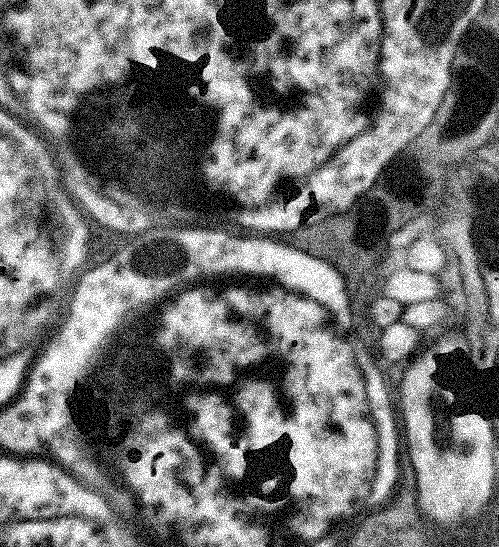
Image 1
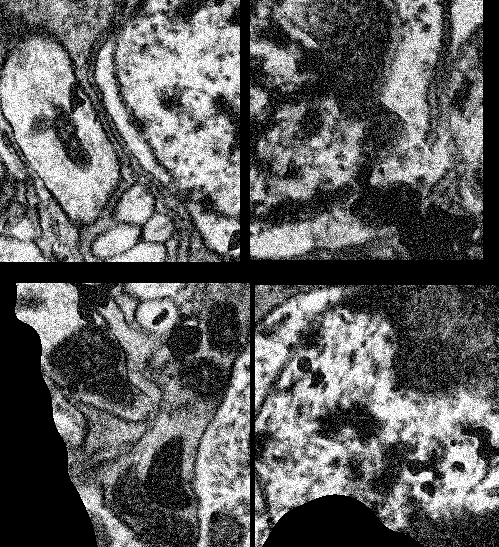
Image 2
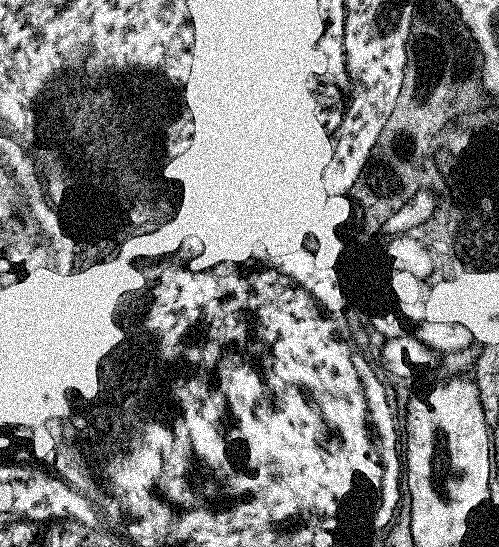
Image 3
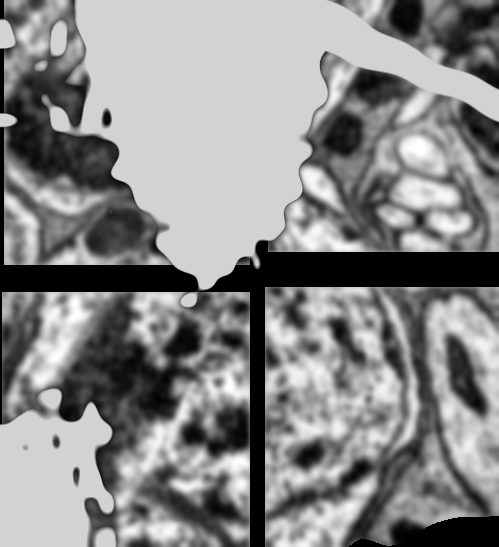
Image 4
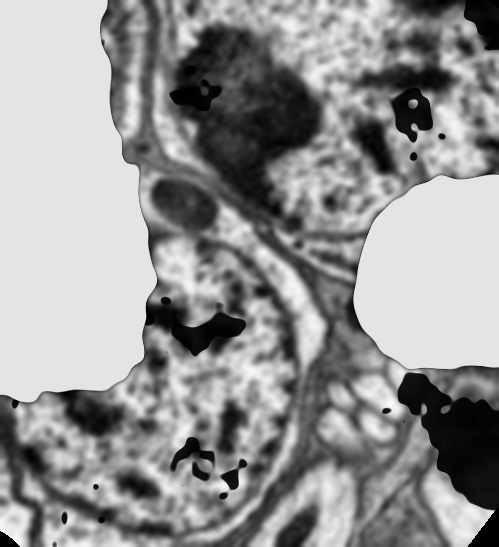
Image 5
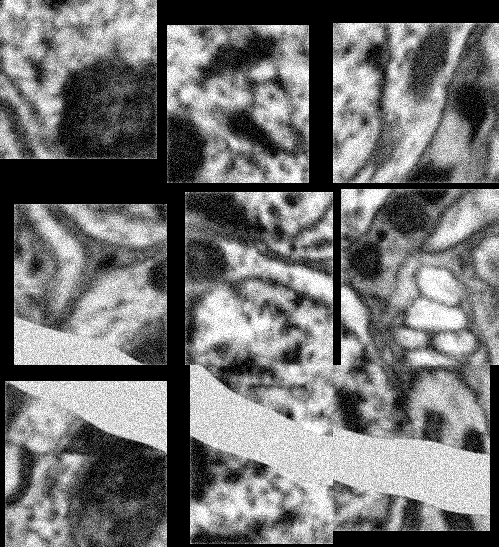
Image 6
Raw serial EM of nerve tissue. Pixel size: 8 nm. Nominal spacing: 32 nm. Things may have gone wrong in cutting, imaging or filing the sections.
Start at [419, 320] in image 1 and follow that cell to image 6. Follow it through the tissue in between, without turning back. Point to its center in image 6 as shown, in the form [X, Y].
[458, 346]

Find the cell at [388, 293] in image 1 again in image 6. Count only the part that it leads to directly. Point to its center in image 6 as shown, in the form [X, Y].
[427, 315]

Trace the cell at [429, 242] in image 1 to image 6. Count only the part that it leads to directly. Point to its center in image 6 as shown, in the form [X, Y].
[443, 287]

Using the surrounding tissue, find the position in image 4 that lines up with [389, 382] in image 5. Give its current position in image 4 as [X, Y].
[423, 176]

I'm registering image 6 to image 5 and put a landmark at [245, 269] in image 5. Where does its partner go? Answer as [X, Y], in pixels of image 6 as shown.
[275, 290]

